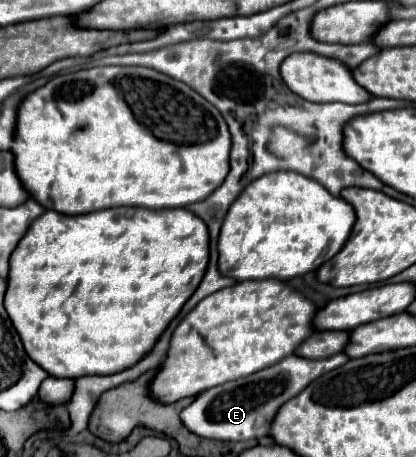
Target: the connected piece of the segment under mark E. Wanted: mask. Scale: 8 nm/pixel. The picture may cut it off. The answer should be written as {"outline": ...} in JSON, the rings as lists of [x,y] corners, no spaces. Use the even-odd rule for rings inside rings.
{"outline":[[[344,353],[332,355],[328,359],[304,359],[290,355],[282,359],[280,363],[262,369],[258,373],[252,373],[248,377],[240,377],[234,381],[228,381],[224,385],[216,385],[212,389],[202,391],[182,413],[182,423],[196,435],[206,439],[218,439],[218,441],[246,441],[246,439],[260,439],[268,435],[270,423],[288,399],[296,397],[302,389],[306,389],[316,377],[344,365],[348,357]]]}

